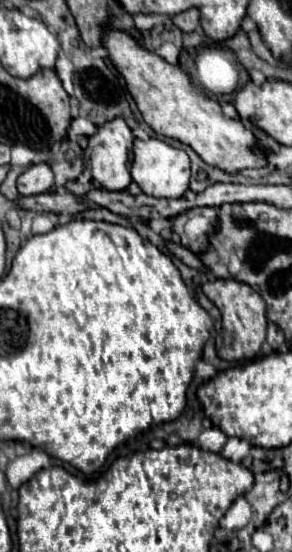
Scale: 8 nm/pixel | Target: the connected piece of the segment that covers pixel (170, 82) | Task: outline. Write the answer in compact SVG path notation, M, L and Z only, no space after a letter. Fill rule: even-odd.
M103 28L101 44L107 50L111 64L125 78L129 94L141 110L145 124L149 124L153 132L191 146L199 156L203 156L203 160L207 160L207 164L215 164L225 172L263 168L267 164L265 156L253 154L257 140L241 124L241 120L225 120L219 102L205 96L201 90L195 90L189 76L179 66L165 62L161 56L145 48L137 38L119 28Z

